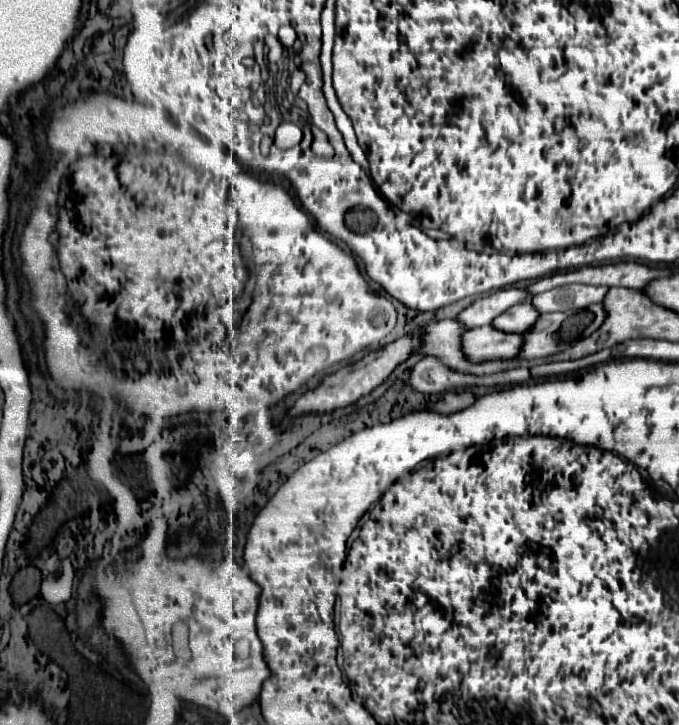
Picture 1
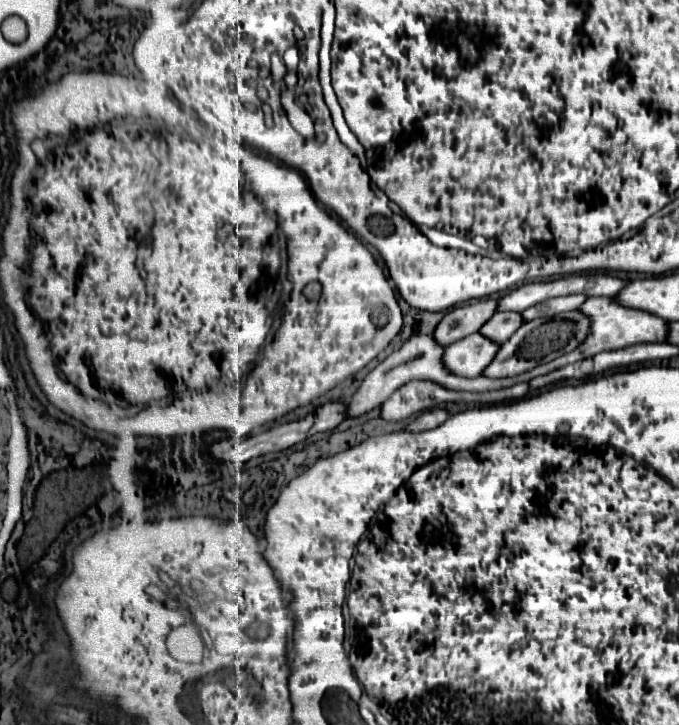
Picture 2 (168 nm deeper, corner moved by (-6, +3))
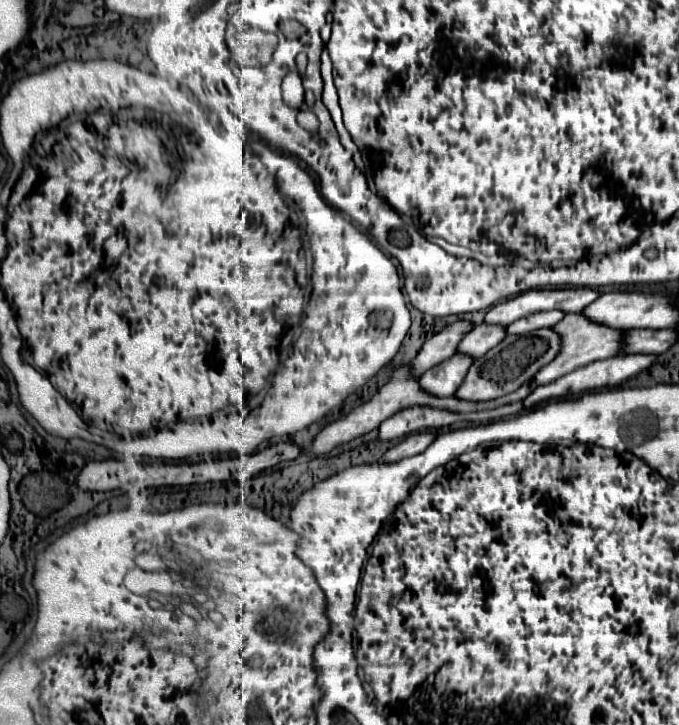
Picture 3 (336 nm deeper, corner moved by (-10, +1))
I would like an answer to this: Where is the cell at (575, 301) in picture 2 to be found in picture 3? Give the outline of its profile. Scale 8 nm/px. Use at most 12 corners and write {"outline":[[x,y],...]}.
{"outline":[[562,310],[536,312],[516,320],[508,334],[534,332],[554,326],[564,318]]}

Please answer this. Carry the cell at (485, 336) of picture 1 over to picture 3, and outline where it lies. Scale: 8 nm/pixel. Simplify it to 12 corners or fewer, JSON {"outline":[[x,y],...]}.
{"outline":[[454,354],[422,374],[422,388],[452,396],[474,364]]}

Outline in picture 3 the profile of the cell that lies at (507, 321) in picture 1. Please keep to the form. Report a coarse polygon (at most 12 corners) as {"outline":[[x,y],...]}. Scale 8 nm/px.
{"outline":[[474,326],[458,346],[468,356],[484,356],[506,338],[506,326]]}

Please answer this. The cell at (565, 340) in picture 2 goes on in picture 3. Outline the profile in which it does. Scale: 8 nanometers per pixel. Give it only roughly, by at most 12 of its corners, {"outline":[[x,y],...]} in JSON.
{"outline":[[552,328],[510,334],[476,358],[456,396],[492,400],[562,348]]}

